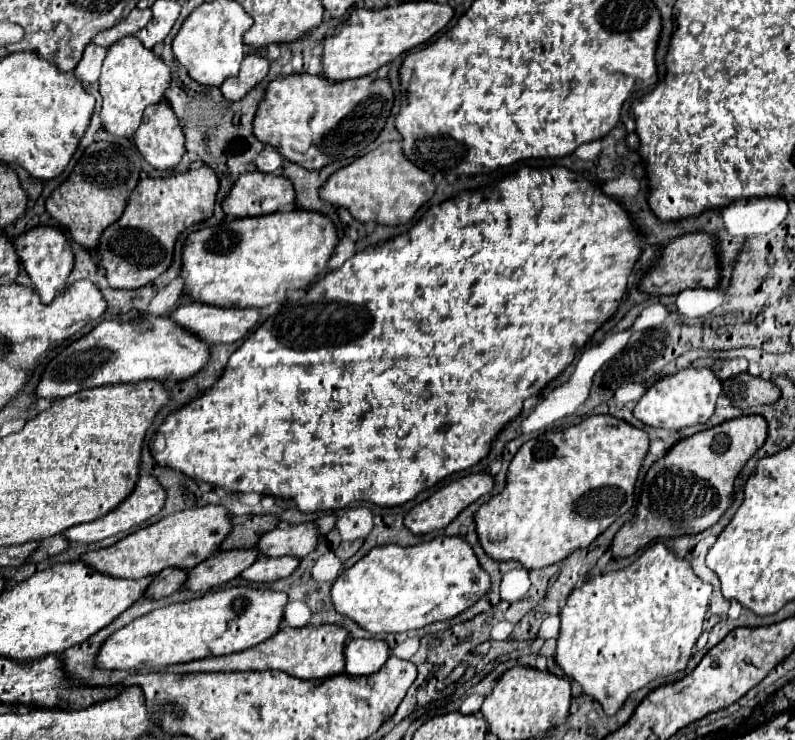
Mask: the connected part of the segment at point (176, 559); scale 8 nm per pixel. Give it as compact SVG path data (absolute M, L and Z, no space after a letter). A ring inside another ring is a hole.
M224 506L190 508L164 516L162 520L136 530L134 534L118 540L108 548L86 552L84 556L80 556L80 560L84 560L84 564L88 564L96 572L114 578L144 578L144 576L154 576L164 568L190 570L194 568L194 564L200 564L210 554L218 552L222 540L230 534L230 530L232 522Z

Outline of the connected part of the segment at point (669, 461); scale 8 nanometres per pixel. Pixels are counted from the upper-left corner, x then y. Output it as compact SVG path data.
M750 414L726 420L714 428L696 432L676 442L660 460L648 468L636 514L616 532L612 540L614 556L626 558L656 538L698 534L714 526L732 504L734 480L738 472L756 454L756 450L762 448L766 438L766 420L758 414Z

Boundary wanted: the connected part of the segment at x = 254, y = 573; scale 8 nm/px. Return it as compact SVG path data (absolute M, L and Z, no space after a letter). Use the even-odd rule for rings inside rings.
M282 556L282 558L264 558L256 560L250 568L246 568L240 576L248 582L276 582L280 578L290 576L298 568L298 560L292 556Z

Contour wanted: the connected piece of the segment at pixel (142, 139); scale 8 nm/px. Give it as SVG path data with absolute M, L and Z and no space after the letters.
M166 100L148 106L134 144L144 160L158 170L172 170L184 156L184 132Z

